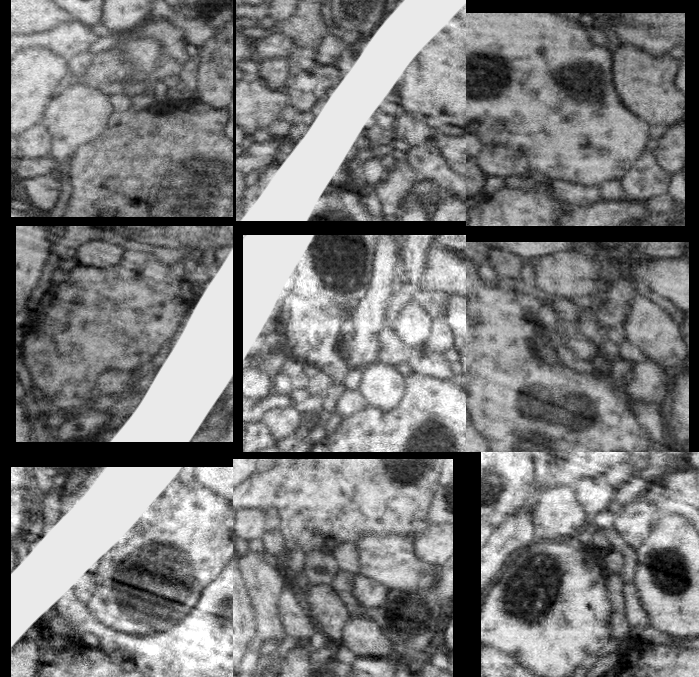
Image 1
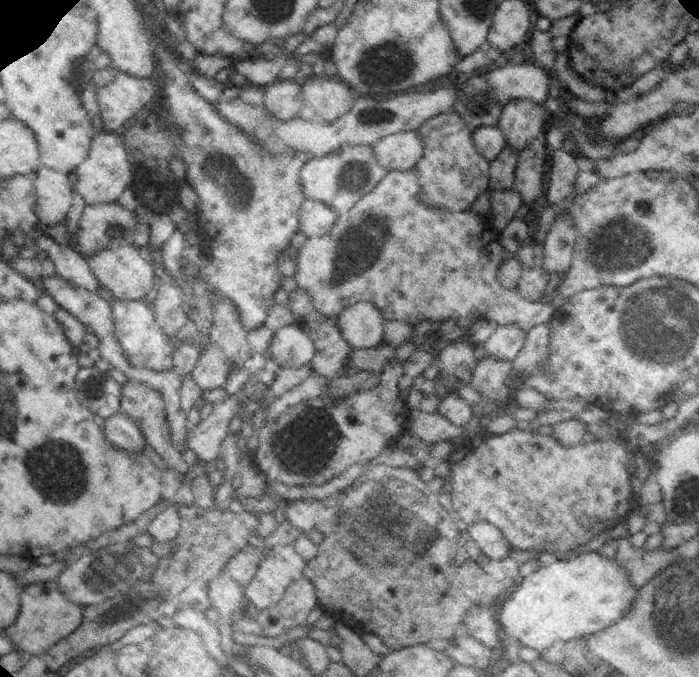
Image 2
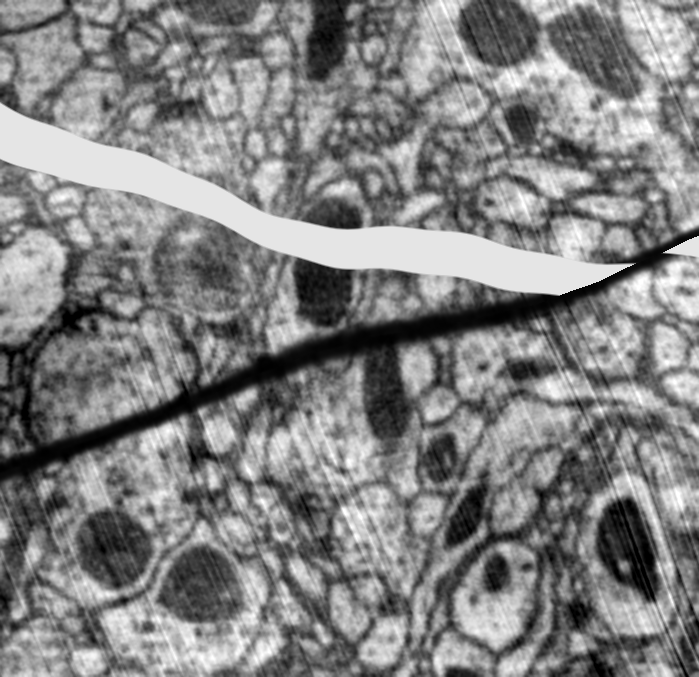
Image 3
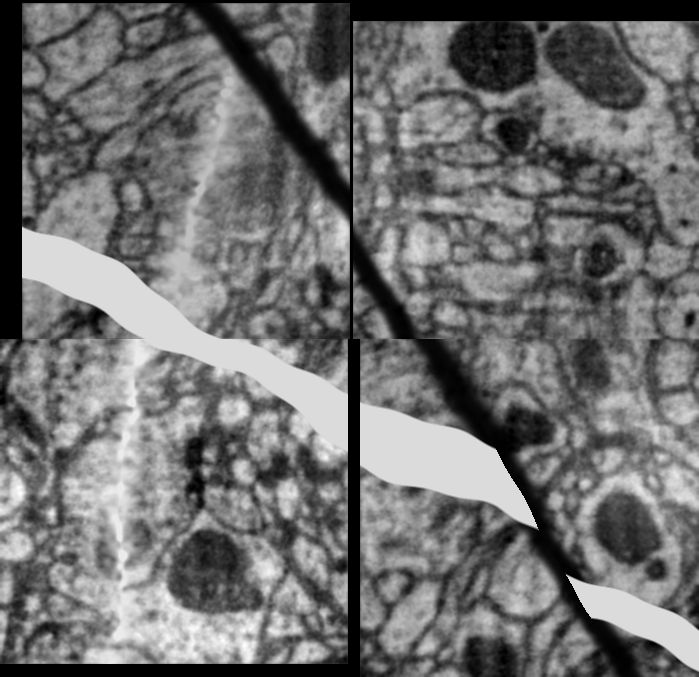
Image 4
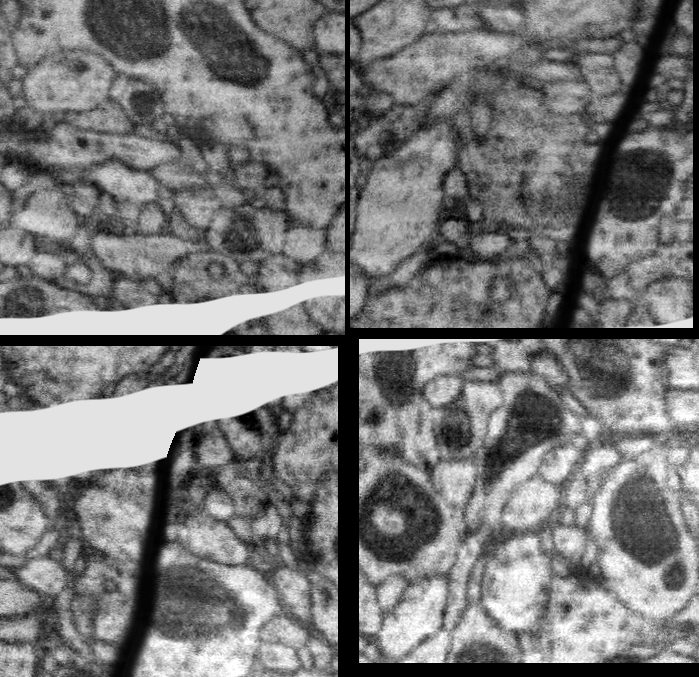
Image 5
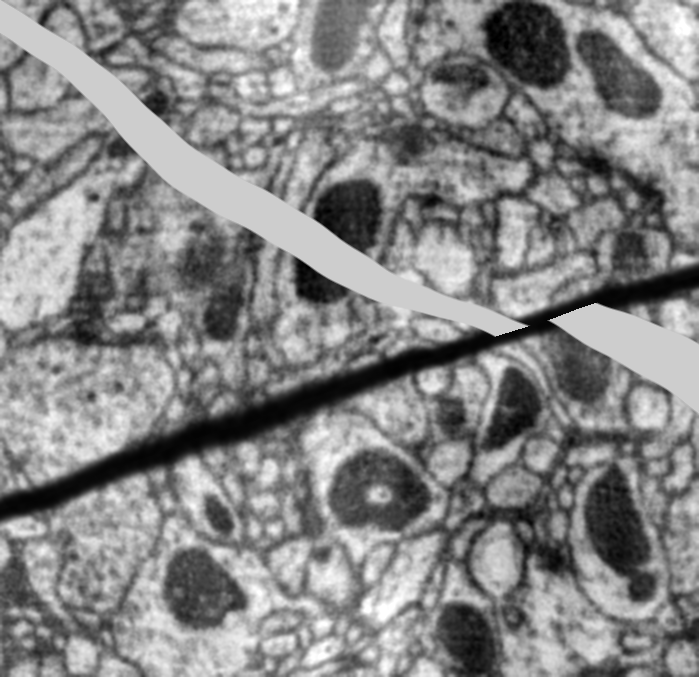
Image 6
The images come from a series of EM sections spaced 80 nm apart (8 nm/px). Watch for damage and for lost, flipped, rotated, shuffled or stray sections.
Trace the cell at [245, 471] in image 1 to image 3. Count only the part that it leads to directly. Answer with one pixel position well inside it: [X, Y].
[219, 436]

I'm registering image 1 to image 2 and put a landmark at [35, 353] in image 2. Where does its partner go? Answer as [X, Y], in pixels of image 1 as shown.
[581, 148]

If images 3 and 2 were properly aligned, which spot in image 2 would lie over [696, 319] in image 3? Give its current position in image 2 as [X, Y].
[78, 106]

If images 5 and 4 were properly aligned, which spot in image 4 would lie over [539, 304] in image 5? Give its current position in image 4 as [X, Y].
[215, 303]

